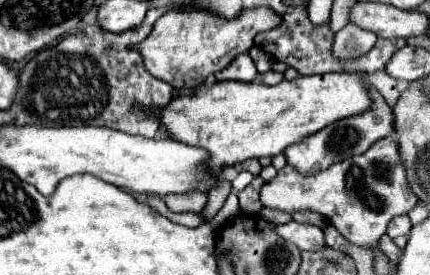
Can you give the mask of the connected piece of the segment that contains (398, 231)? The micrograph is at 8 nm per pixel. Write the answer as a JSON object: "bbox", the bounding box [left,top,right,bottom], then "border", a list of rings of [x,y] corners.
{"bbox":[386,216,412,238],"border":[[[396,216],[396,218],[390,220],[386,234],[390,238],[396,238],[396,236],[402,236],[402,234],[408,234],[410,228],[412,228],[412,222],[410,222],[408,216]]]}

